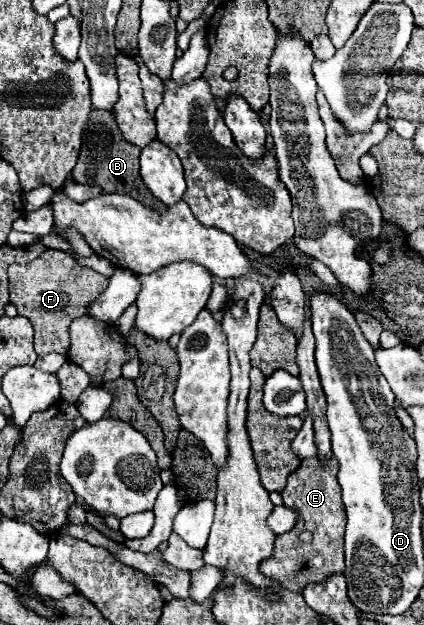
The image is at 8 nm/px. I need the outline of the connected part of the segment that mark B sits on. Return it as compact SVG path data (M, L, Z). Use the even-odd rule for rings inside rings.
M84 129L82 131L82 149L78 163L72 171L72 179L76 183L88 183L88 185L100 185L104 193L126 193L138 201L144 199L144 205L164 211L166 207L156 201L148 189L144 187L140 175L138 175L138 157L140 147L126 141L120 133L120 129Z

